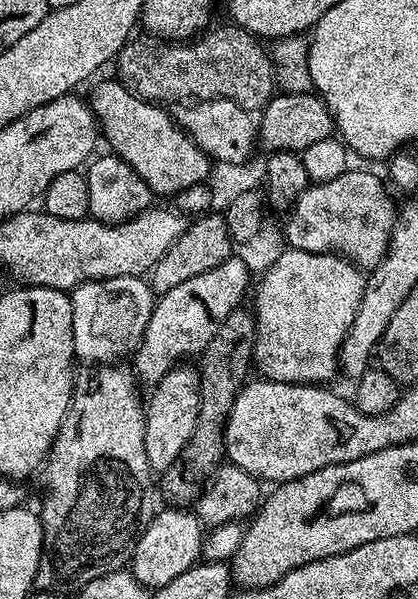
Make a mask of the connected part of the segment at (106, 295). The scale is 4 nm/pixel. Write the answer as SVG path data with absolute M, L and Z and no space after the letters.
M129 274L80 284L70 294L75 359L86 364L109 364L121 359L121 354L129 355L144 336L155 301L149 281L142 276Z

